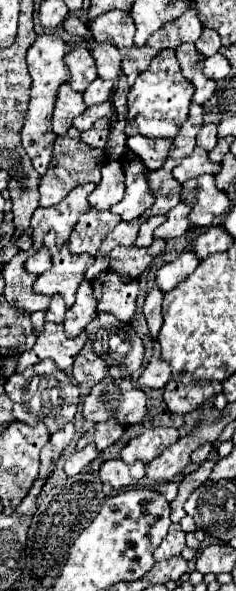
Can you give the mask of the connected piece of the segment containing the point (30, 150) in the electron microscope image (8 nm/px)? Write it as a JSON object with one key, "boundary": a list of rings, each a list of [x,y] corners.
{"boundary":[[[43,34],[37,36],[37,40],[33,42],[33,46],[27,52],[27,66],[29,66],[29,74],[33,78],[33,88],[31,88],[31,102],[29,102],[29,110],[27,110],[27,118],[21,130],[21,138],[23,138],[23,146],[27,150],[27,154],[33,160],[33,168],[39,174],[45,174],[49,162],[51,162],[51,154],[53,154],[53,142],[57,138],[57,134],[53,134],[51,128],[51,116],[53,116],[53,108],[55,108],[55,100],[57,100],[57,90],[59,86],[69,80],[69,70],[65,66],[65,56],[69,54],[69,44],[63,38],[57,38],[53,34]]]}

